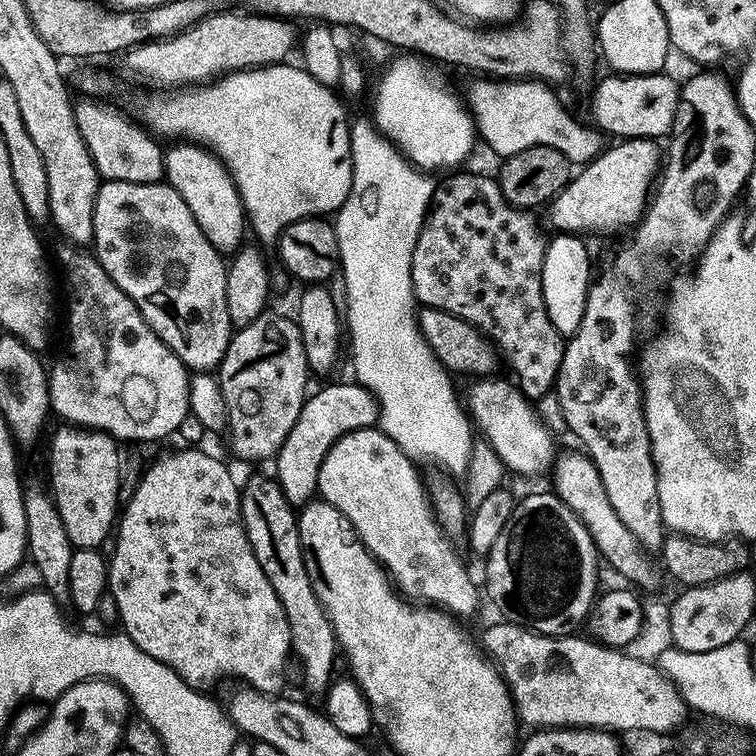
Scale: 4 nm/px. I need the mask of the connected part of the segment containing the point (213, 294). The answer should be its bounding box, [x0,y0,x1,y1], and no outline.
[94,182,234,374]

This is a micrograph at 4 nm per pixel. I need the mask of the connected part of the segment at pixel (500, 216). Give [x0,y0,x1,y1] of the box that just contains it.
[412,170,566,402]

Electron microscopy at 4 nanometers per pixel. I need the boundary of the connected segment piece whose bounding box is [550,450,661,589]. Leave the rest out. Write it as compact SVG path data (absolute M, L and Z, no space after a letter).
M580 450L563 452L555 457L554 467L550 472L550 476L556 479L555 495L566 506L570 506L570 510L574 510L578 519L588 527L603 563L605 560L618 575L629 580L625 580L629 585L637 589L654 587L659 582L661 573L658 568L656 573L656 568L652 565L653 557L636 541L636 536L626 530L622 518L614 514L614 506L610 506L610 498L606 498L606 486L602 486L602 478L592 459Z

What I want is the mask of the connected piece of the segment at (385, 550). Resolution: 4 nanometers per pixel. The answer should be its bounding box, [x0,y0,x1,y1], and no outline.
[316,427,482,617]

